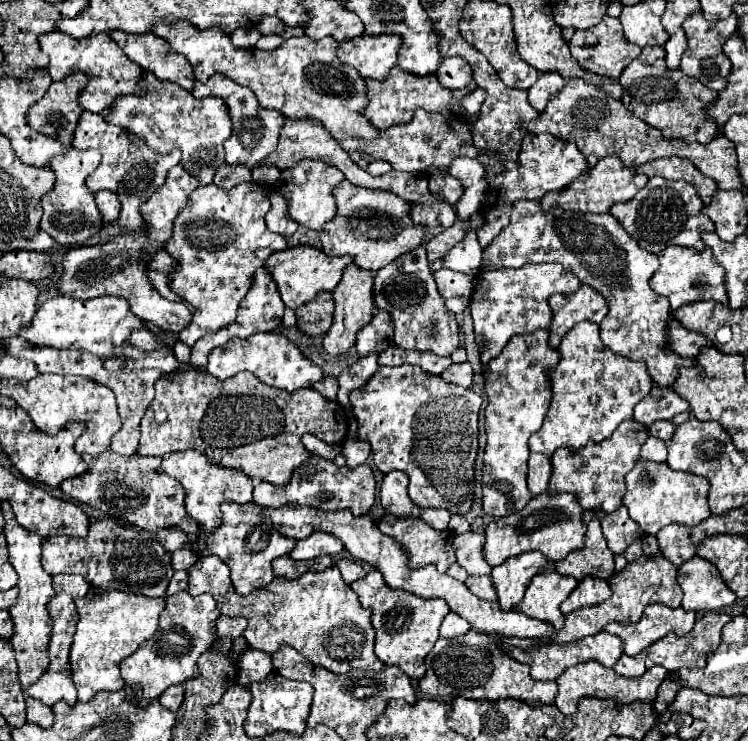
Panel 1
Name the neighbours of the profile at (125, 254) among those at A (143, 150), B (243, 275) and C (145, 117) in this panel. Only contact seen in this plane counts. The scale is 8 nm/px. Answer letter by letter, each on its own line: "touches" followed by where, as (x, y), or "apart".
A: touches (148, 199)
B: touches (178, 216)
C: touches (190, 173)

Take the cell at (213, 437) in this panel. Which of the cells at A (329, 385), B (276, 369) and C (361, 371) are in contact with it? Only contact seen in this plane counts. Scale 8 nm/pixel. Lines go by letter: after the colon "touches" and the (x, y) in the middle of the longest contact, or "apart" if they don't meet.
A: touches (323, 395)
B: touches (257, 380)
C: touches (341, 404)

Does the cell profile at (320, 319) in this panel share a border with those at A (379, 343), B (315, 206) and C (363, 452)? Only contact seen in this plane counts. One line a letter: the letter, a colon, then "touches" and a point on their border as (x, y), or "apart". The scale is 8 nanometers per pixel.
A: apart
B: apart
C: apart

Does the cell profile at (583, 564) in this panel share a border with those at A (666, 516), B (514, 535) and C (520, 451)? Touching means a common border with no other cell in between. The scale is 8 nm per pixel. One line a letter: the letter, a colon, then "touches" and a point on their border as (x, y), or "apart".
A: apart
B: touches (583, 543)
C: apart

